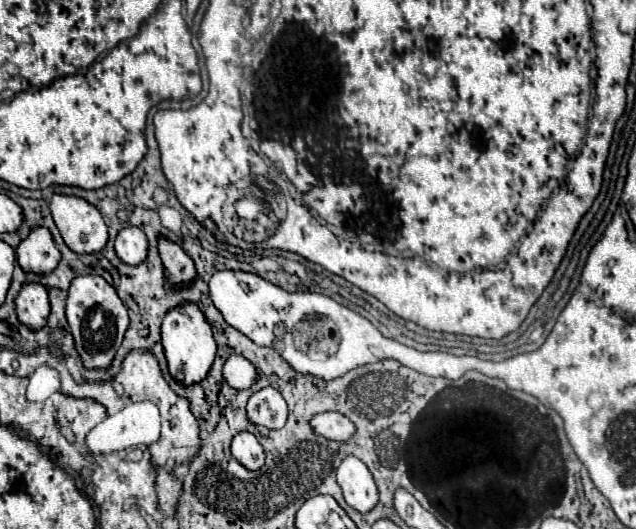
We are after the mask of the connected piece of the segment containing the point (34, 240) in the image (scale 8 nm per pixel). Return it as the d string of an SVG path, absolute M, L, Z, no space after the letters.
M39 227L29 233L25 241L17 247L17 261L25 273L51 273L61 261L51 233L45 227Z

